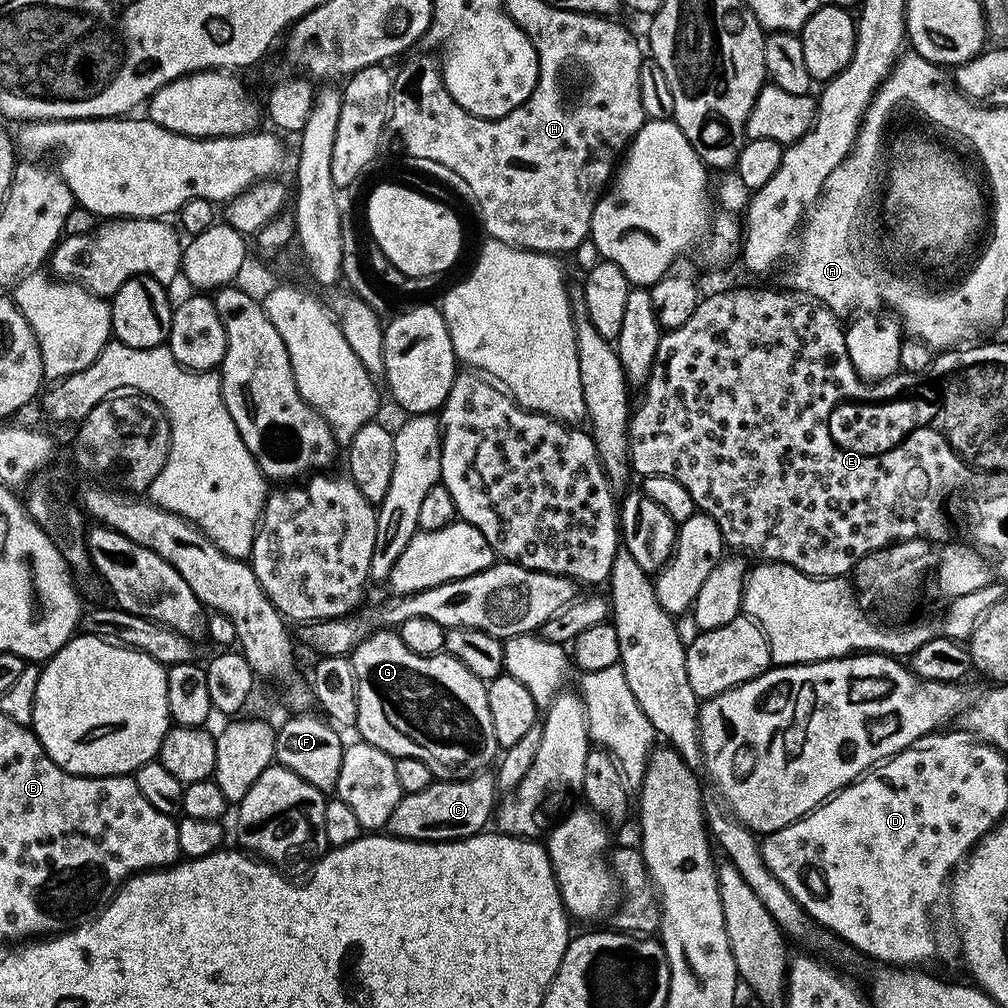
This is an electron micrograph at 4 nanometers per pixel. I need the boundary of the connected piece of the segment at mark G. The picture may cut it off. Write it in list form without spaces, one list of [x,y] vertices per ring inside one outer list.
[[[377,630],[352,649],[350,659],[358,694],[358,718],[354,728],[360,731],[359,739],[363,743],[378,746],[378,750],[394,758],[418,758],[430,766],[433,777],[442,780],[467,780],[469,776],[485,771],[488,763],[497,759],[498,745],[494,738],[494,721],[490,719],[488,685],[470,674],[458,658],[449,654],[420,656],[408,649],[395,631]]]

